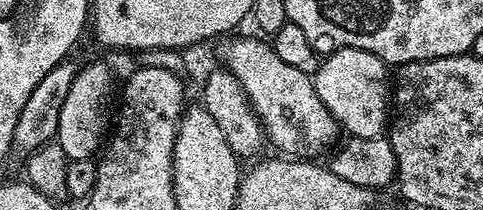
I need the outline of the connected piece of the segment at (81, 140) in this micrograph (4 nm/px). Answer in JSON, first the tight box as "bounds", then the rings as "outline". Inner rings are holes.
{"bounds":[56,61,116,160],"outline":[[[96,61],[75,72],[72,86],[61,105],[56,136],[67,160],[91,159],[101,150],[114,115],[113,93],[115,96],[116,83],[114,87],[112,71],[106,64]]]}

